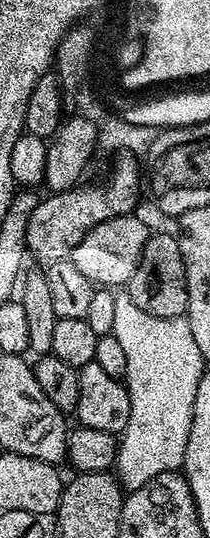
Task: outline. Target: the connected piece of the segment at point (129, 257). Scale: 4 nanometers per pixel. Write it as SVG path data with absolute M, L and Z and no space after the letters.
M132 213L113 217L104 223L97 223L92 231L81 237L70 260L84 277L89 277L91 283L103 289L123 289L130 284L131 278L137 273L149 238L149 230L137 216Z

